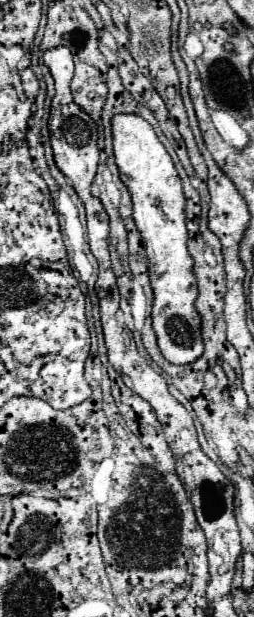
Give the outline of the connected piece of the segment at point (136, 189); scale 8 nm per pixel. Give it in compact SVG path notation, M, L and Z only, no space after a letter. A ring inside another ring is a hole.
M114 115L112 117L112 141L114 159L120 169L120 181L128 187L132 201L133 221L144 239L148 253L148 273L154 291L152 325L158 337L162 355L174 365L186 365L196 361L202 351L200 315L194 309L198 295L196 277L192 273L192 257L186 249L188 233L184 221L184 193L182 183L172 163L172 157L158 141L154 129L138 115Z

